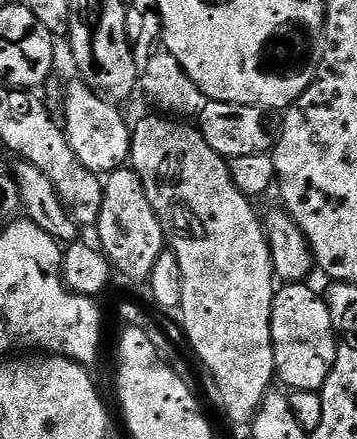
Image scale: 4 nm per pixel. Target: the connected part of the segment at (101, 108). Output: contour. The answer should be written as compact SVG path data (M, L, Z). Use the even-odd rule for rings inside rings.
M78 84L69 90L65 100L65 118L63 129L69 137L75 156L87 168L96 174L108 176L115 170L120 170L130 161L131 126L125 123L125 118L116 110L112 101L106 100L91 86Z

